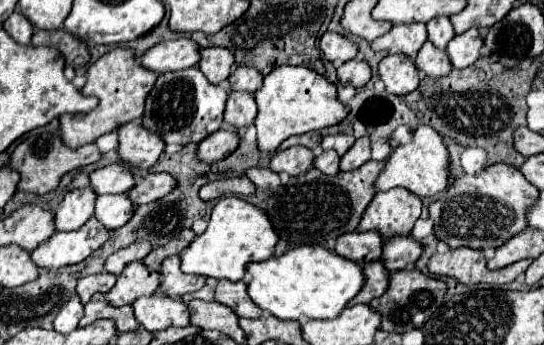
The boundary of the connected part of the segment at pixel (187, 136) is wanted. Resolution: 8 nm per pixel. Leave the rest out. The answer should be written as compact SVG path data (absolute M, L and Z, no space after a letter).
M197 66L179 72L165 72L157 78L147 102L143 124L157 132L165 144L201 142L205 136L217 132L223 122L227 92L221 86L209 84Z

